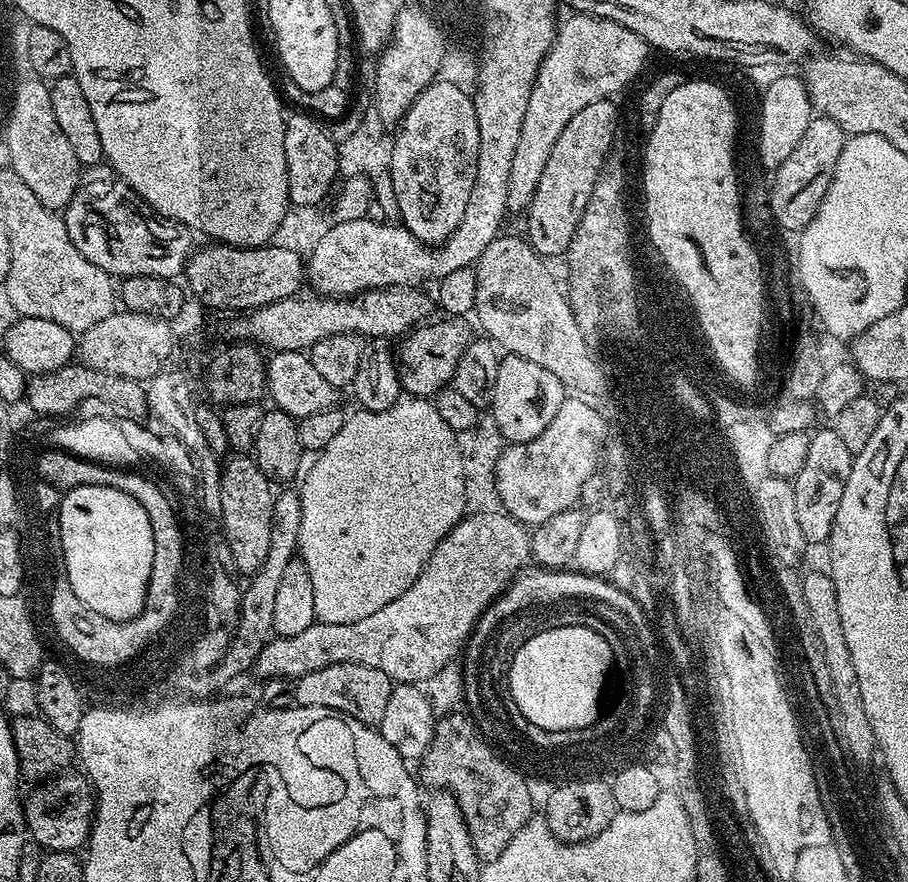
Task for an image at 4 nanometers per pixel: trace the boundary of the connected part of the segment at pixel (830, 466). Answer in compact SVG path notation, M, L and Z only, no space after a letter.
M835 427L819 428L809 435L810 451L806 454L806 462L802 462L802 470L798 470L792 484L795 517L798 518L802 538L812 546L823 545L830 538L834 518L838 518L838 506L842 506L842 490L846 490L846 478L850 478L854 459L854 453L846 450Z

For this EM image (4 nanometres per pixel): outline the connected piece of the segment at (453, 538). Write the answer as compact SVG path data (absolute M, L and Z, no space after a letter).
M492 502L485 506L480 506L480 509L472 512L469 511L459 523L451 528L450 534L446 536L433 550L430 558L424 564L424 568L420 571L418 578L396 599L392 599L386 606L368 614L365 618L356 619L352 623L326 623L324 621L316 621L302 631L292 633L289 636L274 636L266 642L262 650L257 654L252 667L253 673L257 673L259 679L265 680L269 678L285 678L287 680L297 680L305 676L306 673L312 673L314 670L325 668L328 665L336 664L362 664L372 666L376 670L382 670L384 674L390 677L395 683L425 683L434 676L442 666L455 659L462 646L467 645L471 634L484 611L494 603L494 601L502 596L507 591L508 587L514 581L516 576L529 563L532 556L532 549L534 540L531 531L527 525L514 519L507 511L504 510L503 505L498 502Z

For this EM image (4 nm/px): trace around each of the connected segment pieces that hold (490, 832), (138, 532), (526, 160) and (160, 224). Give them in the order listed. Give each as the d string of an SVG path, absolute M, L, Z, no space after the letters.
M463 711L441 715L436 721L428 753L419 761L418 768L421 778L432 790L447 790L455 796L466 818L470 838L476 844L476 853L481 861L487 862L498 858L510 840L534 816L534 795L522 782L521 774L509 771L509 767L500 763L477 740L476 732L472 730L474 723L473 717Z
M79 485L76 488L67 489L61 495L58 513L60 513L58 525L61 528L62 550L68 551L70 582L71 584L76 584L74 594L83 603L88 600L88 603L85 605L90 606L90 610L94 610L106 618L110 618L111 620L129 620L130 618L134 618L144 605L150 570L154 562L154 530L150 530L150 518L146 518L146 510L142 510L142 506L138 502L134 502L134 498L120 496L120 492L110 490L106 485Z
M587 14L569 15L569 20L559 25L556 33L556 39L552 42L552 48L544 56L543 62L536 75L536 85L532 88L530 94L530 102L526 106L526 118L522 118L522 130L518 134L518 150L514 150L514 162L510 162L510 186L508 187L508 207L509 209L520 210L527 209L528 203L534 198L534 190L538 190L538 178L542 178L542 170L546 170L546 162L550 158L550 150L554 150L554 142L558 142L558 134L562 134L562 130L566 126L566 122L570 122L570 118L574 118L574 114L578 114L578 110L582 110L582 106L590 106L590 102L598 102L605 98L615 97L615 92L620 92L640 71L644 68L644 63L648 60L650 49L648 43L638 34L634 34L634 30L626 30L626 26L622 26L613 20L607 20L601 16L589 16Z
M103 163L81 171L80 181L62 215L74 246L113 278L134 274L179 277L194 248L194 236L189 229L153 212L121 176Z

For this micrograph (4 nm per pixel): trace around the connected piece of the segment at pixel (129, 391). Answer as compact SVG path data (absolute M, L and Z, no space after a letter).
M69 362L63 368L54 370L53 372L41 372L33 375L26 384L26 404L29 404L34 411L40 416L60 416L56 418L64 418L67 412L72 412L76 408L76 404L80 404L83 400L93 400L96 404L101 404L101 409L107 410L109 413L115 414L117 417L126 420L139 421L140 415L145 415L145 385L136 378L122 378L122 374L110 374L103 372L97 368L88 368L79 362Z

